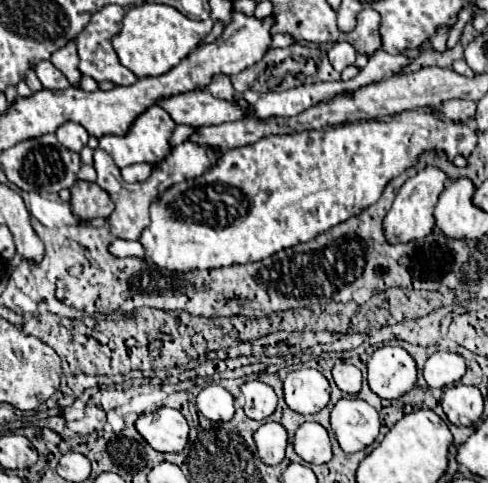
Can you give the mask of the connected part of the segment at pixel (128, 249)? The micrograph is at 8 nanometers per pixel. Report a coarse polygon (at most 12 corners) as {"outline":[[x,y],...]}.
{"outline":[[113,239],[111,255],[141,257],[145,255],[139,241]]}

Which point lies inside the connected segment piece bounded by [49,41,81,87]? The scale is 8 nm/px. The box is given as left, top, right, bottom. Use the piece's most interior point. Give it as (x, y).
(65, 59)

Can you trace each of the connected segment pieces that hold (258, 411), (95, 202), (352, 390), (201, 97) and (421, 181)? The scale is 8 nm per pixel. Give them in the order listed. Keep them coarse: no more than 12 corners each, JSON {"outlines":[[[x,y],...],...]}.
{"outlines":[[[261,381],[241,385],[243,411],[263,421],[277,407],[275,391]],[[77,181],[71,207],[79,219],[109,217],[115,209],[97,183]],[[347,361],[331,373],[337,387],[349,395],[361,389],[361,371]],[[205,89],[163,97],[175,123],[191,127],[243,119],[247,103]],[[429,165],[403,183],[387,213],[389,243],[423,239],[449,177]]]}

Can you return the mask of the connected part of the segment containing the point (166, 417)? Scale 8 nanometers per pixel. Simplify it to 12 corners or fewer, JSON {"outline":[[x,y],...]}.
{"outline":[[171,407],[141,415],[135,429],[155,451],[183,451],[185,417]]}

